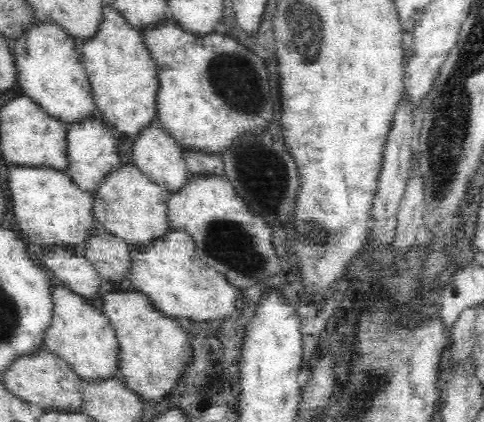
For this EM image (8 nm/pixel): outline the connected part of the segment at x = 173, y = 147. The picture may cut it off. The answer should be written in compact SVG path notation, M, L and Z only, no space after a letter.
M157 122L147 123L147 126L137 134L131 142L131 158L133 164L150 178L155 185L167 192L175 192L189 180L190 172L181 155L181 146Z

